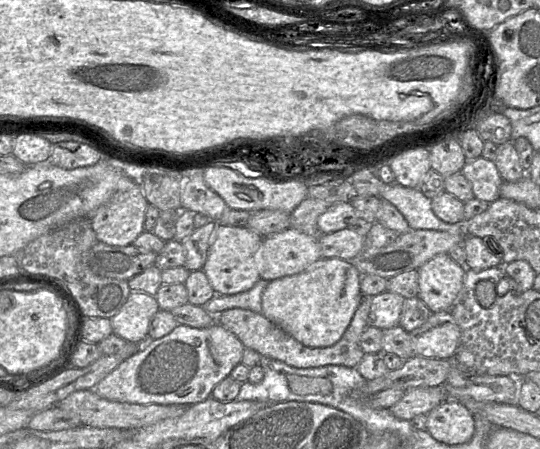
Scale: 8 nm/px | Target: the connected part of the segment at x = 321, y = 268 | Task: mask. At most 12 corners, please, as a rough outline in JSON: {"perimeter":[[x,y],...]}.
{"perimeter":[[321,258],[269,281],[261,313],[331,346],[362,301],[353,261]]}

